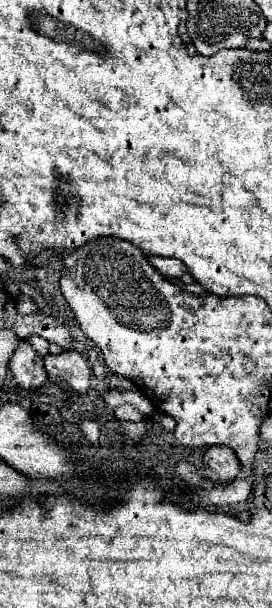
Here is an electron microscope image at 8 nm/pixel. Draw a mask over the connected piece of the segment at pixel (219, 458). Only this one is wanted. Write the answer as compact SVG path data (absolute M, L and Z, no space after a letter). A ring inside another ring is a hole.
M227 445L209 447L205 451L205 455L203 455L203 463L209 469L213 469L219 475L219 479L225 479L225 481L235 479L239 475L239 471L241 471L241 465L239 465L237 455Z

